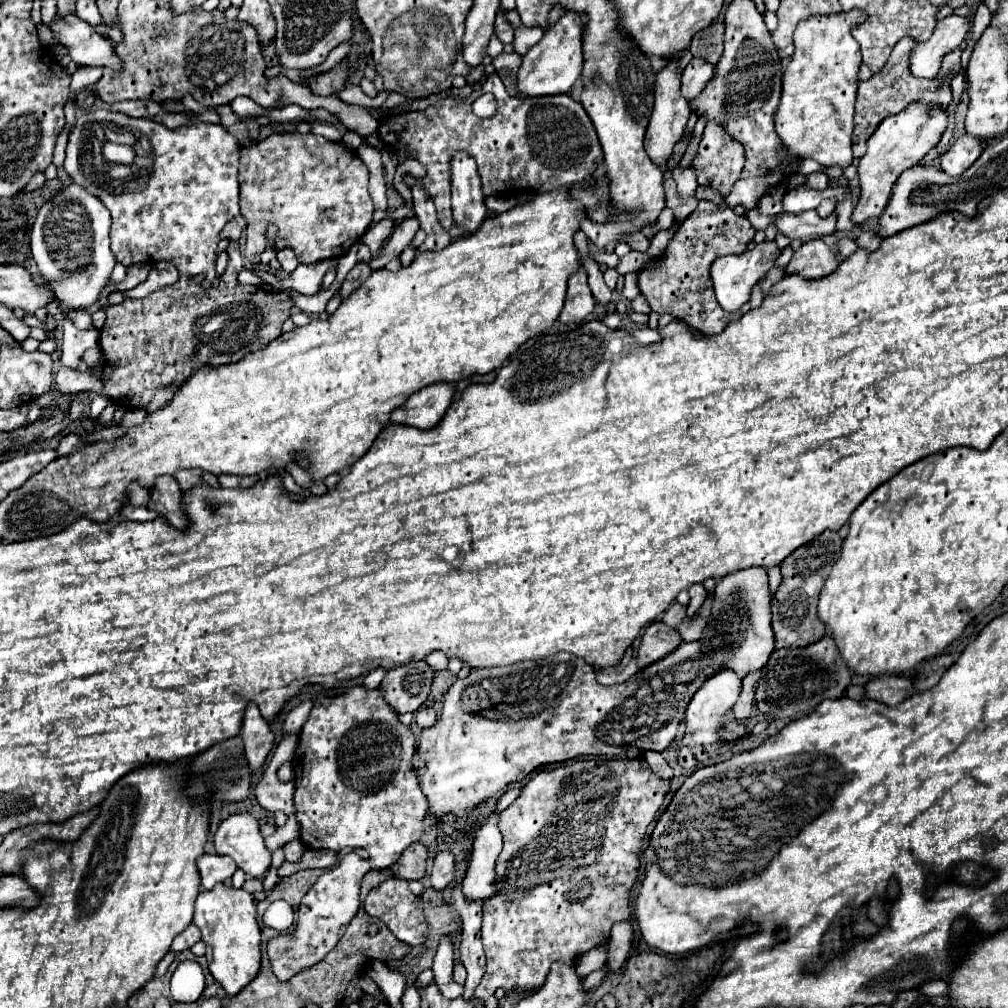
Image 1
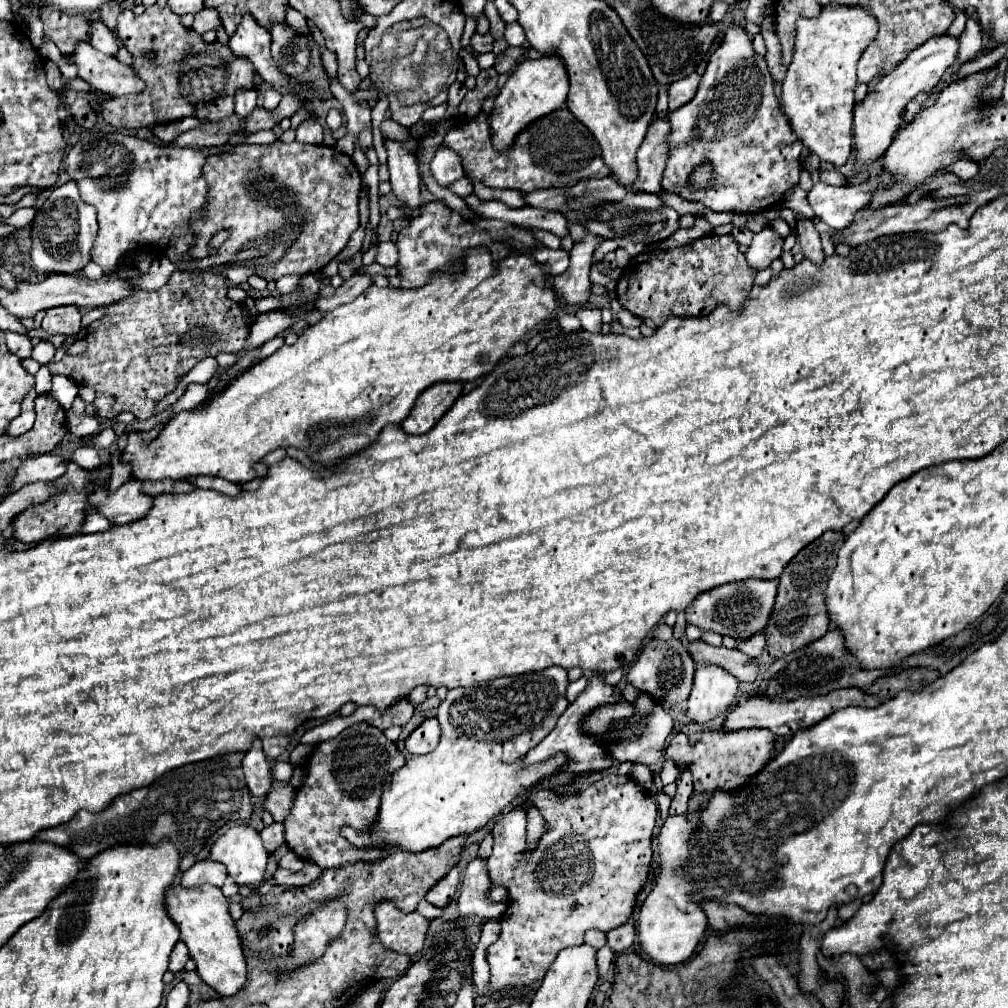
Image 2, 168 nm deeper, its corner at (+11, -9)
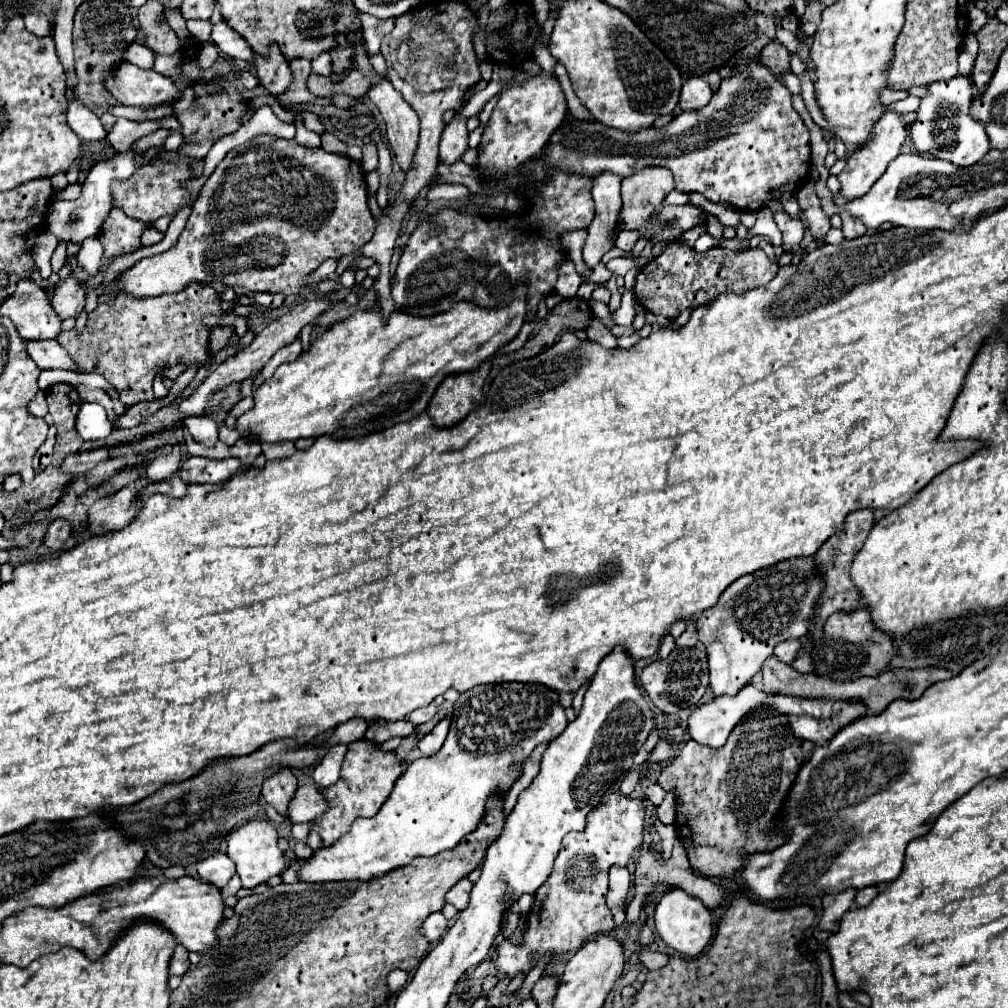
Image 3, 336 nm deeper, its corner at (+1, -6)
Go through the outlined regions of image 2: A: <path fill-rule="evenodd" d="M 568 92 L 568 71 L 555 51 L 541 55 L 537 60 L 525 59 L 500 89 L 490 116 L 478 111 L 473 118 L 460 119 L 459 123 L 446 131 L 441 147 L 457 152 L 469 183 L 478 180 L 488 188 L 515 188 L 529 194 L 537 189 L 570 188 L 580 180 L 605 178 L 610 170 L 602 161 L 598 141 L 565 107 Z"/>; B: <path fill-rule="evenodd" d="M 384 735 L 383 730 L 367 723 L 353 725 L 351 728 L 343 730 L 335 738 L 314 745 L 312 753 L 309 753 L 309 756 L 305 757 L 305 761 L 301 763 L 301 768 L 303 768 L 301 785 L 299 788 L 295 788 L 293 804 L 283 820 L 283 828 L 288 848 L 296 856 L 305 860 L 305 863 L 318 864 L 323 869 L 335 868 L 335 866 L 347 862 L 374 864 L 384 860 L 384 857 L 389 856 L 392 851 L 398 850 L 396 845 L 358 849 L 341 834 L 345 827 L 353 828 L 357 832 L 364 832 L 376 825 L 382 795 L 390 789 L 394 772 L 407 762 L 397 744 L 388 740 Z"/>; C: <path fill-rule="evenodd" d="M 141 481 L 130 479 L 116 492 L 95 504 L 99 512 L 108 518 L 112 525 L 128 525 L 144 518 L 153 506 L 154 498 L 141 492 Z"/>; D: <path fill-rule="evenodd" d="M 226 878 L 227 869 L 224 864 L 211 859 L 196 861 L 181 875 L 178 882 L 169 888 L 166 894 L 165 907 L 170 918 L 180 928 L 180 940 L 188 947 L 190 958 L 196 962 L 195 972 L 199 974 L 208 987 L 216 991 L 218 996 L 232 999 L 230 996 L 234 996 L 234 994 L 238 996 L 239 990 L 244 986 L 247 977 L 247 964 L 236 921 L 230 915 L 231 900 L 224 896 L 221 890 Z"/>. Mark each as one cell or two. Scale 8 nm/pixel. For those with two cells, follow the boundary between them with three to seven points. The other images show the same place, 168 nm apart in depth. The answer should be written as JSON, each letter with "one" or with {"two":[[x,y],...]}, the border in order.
{"A":{"two":[[564,107],[550,111],[528,123],[507,148],[502,150],[491,142],[489,116]]},"B":"one","C":"one","D":{"two":[[177,883],[183,887],[197,887],[204,883],[220,887]]}}

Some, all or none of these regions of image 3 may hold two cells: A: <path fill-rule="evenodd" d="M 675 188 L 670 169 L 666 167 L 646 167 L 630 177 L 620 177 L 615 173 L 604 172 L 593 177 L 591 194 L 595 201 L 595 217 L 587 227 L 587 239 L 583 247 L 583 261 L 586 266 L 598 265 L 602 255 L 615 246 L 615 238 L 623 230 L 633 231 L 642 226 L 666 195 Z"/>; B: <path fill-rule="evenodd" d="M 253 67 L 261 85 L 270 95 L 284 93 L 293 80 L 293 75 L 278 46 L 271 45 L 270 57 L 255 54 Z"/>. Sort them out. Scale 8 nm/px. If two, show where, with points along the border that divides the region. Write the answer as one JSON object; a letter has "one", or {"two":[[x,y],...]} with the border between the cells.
{"A":{"two":[[623,178],[620,184],[622,205],[614,228],[618,232]]},"B":"one"}

